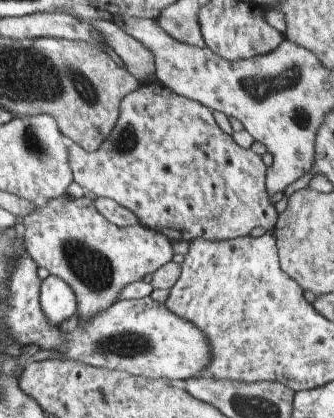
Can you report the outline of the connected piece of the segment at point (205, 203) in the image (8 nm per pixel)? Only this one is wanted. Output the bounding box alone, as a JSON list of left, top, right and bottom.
[67,81,277,242]

